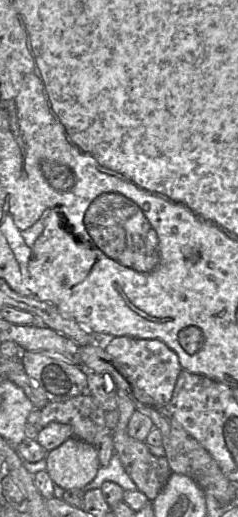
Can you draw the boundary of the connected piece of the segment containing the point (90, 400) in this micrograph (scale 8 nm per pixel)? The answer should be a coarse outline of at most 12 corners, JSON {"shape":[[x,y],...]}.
{"shape":[[86,393],[40,409],[41,427],[68,424],[74,437],[94,444],[106,412]]}

